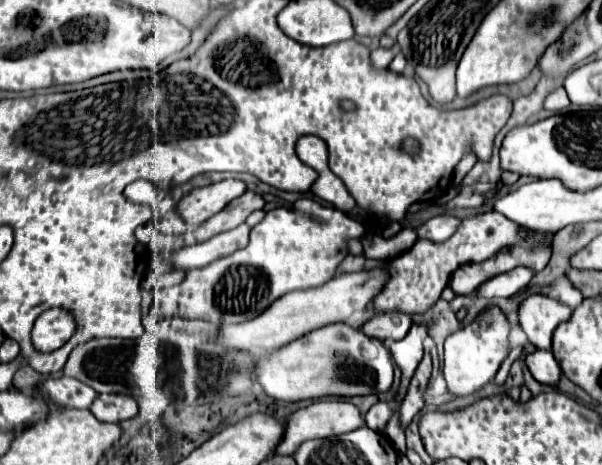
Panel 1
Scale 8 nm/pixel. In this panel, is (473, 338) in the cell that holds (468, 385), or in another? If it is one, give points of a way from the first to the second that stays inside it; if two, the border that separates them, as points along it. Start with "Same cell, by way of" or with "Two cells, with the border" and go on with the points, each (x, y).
Same cell, by way of (473, 362)

